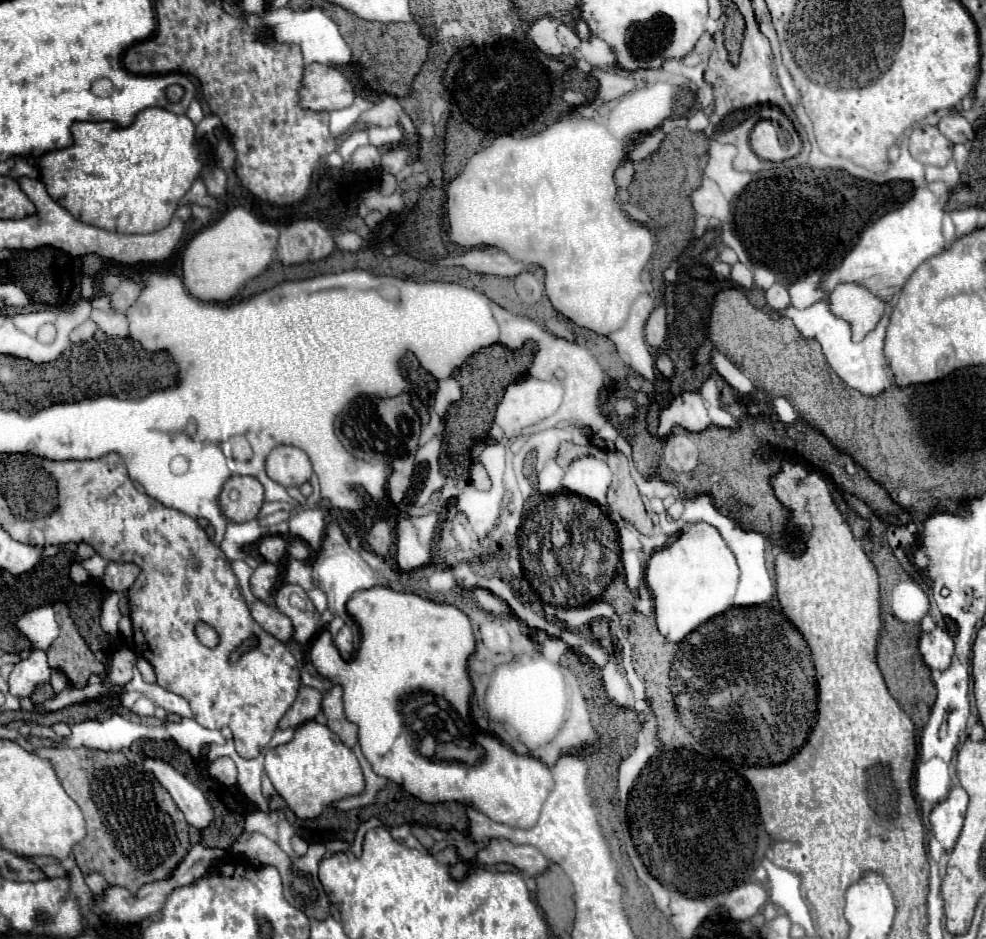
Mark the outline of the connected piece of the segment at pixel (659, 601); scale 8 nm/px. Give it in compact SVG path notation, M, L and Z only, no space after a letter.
M686 523L674 543L654 551L646 567L646 583L656 601L656 625L672 641L682 641L702 623L728 611L734 603L740 569L734 553L716 527L708 523Z

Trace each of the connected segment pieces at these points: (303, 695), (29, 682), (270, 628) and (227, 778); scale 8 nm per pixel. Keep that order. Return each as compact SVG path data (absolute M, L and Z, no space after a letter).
M302 685L298 691L296 701L292 703L292 707L286 711L286 715L280 721L280 729L288 729L288 727L300 727L306 721L316 719L320 711L320 691L314 687L306 687Z
M32 651L28 659L14 665L10 673L10 695L14 697L30 697L34 689L42 683L50 681L50 667L46 663L44 651Z
M256 601L250 605L250 613L254 617L254 621L268 631L270 635L274 635L278 641L286 643L288 639L292 639L292 623L286 615L282 615L276 607L264 603L264 601Z
M220 757L218 761L212 761L208 765L208 773L226 787L234 787L237 782L237 768L234 761L230 761L228 757Z

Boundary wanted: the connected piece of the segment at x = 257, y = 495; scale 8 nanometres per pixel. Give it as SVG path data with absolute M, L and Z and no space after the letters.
M230 477L218 497L218 505L226 519L246 523L256 519L264 503L264 489L254 477Z

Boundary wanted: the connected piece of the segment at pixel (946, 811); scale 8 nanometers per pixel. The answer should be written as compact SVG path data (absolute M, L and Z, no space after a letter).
M954 785L948 799L938 803L930 813L932 833L944 845L946 851L952 851L962 831L966 809L968 809L968 793L960 785Z

